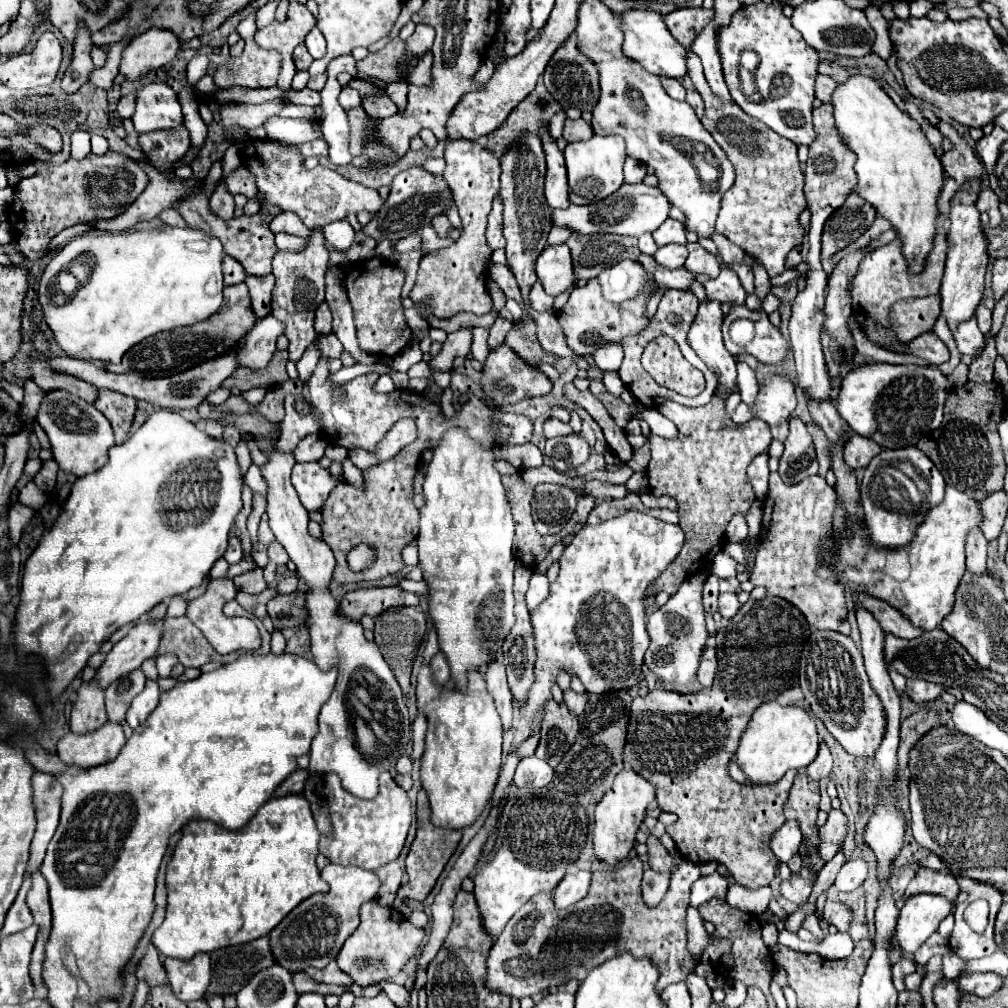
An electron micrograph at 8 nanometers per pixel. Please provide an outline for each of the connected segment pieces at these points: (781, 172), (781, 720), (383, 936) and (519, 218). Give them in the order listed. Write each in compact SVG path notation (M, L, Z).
M686 48L686 64L688 76L706 104L702 124L726 152L736 172L734 186L722 198L716 232L752 254L766 268L768 276L774 278L786 270L786 254L796 244L802 244L804 238L804 228L798 224L798 216L804 210L804 174L796 156L796 144L778 136L768 126L760 124L760 120L750 118L740 106L720 104L708 88L700 58L690 48Z
M770 700L770 702L760 704L754 710L752 720L740 740L740 746L734 758L752 782L774 784L788 770L806 768L816 758L818 746L820 746L820 738L818 738L816 722L804 708L780 706L778 702Z
M376 900L366 902L360 908L362 922L356 932L344 942L336 962L342 972L346 972L354 984L370 986L384 980L394 978L398 972L404 970L408 960L414 956L418 946L424 940L424 930L410 924L398 910L390 906L380 906Z
M524 134L520 142L502 156L502 176L500 176L500 196L504 202L504 238L506 238L506 260L512 268L522 300L530 306L530 290L536 282L534 262L546 246L548 232L552 228L552 212L544 200L544 176L546 176L546 156L542 140L534 134Z

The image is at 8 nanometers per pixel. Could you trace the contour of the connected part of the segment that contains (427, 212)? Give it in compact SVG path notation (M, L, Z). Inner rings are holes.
M408 168L394 178L386 204L362 228L362 234L376 242L380 242L380 240L396 242L400 238L416 234L416 232L420 232L420 228L424 224L430 224L432 216L436 216L444 210L444 198L448 194L450 194L450 188L448 188L448 184L444 184L442 176L428 174L422 168Z

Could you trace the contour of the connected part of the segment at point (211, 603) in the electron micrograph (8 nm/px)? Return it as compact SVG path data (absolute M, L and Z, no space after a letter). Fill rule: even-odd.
M230 578L210 580L206 592L200 598L194 598L188 604L186 616L202 630L202 634L206 636L206 640L212 644L212 648L218 654L230 654L230 652L236 652L236 650L250 652L250 650L256 650L260 646L260 634L258 634L258 628L252 620L248 620L248 618L226 618L222 614L222 606L226 602L234 600L234 596L236 596L236 586Z

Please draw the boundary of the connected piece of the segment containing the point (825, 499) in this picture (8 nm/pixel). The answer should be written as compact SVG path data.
M770 474L770 490L768 498L764 500L764 518L762 518L762 532L760 532L760 548L756 556L756 566L752 572L750 582L756 586L764 586L768 596L780 596L792 602L808 620L808 624L816 630L834 630L840 634L850 636L848 624L848 608L846 608L846 594L844 586L836 578L820 580L816 574L818 564L834 548L834 510L836 510L836 492L832 486L826 484L820 476L810 476L798 484L784 484L778 474Z

